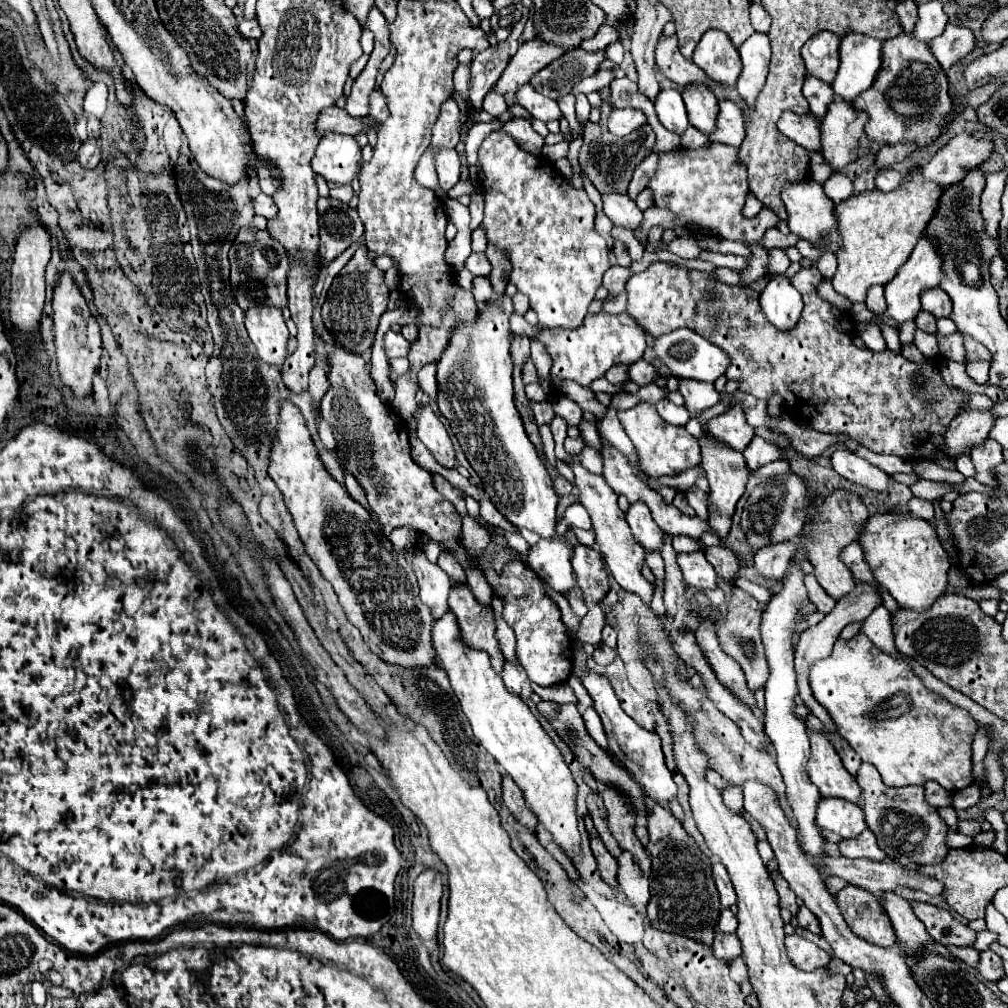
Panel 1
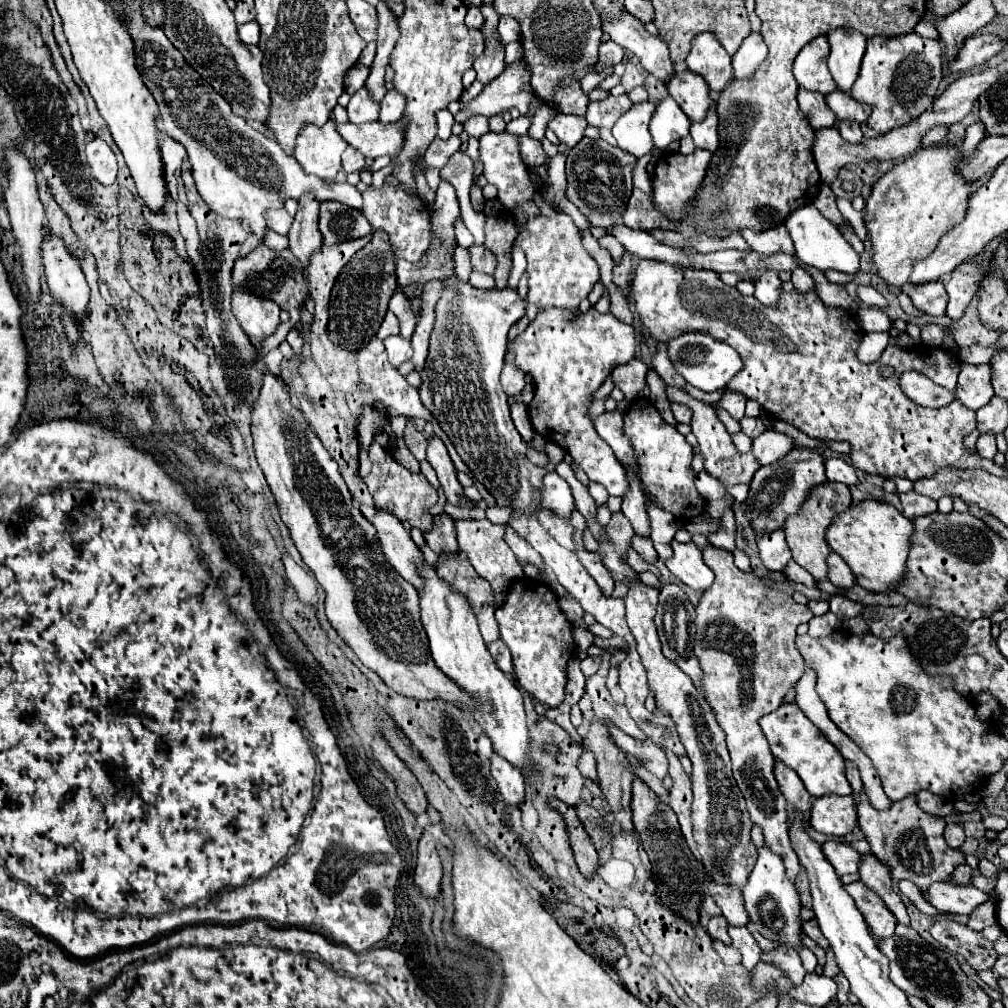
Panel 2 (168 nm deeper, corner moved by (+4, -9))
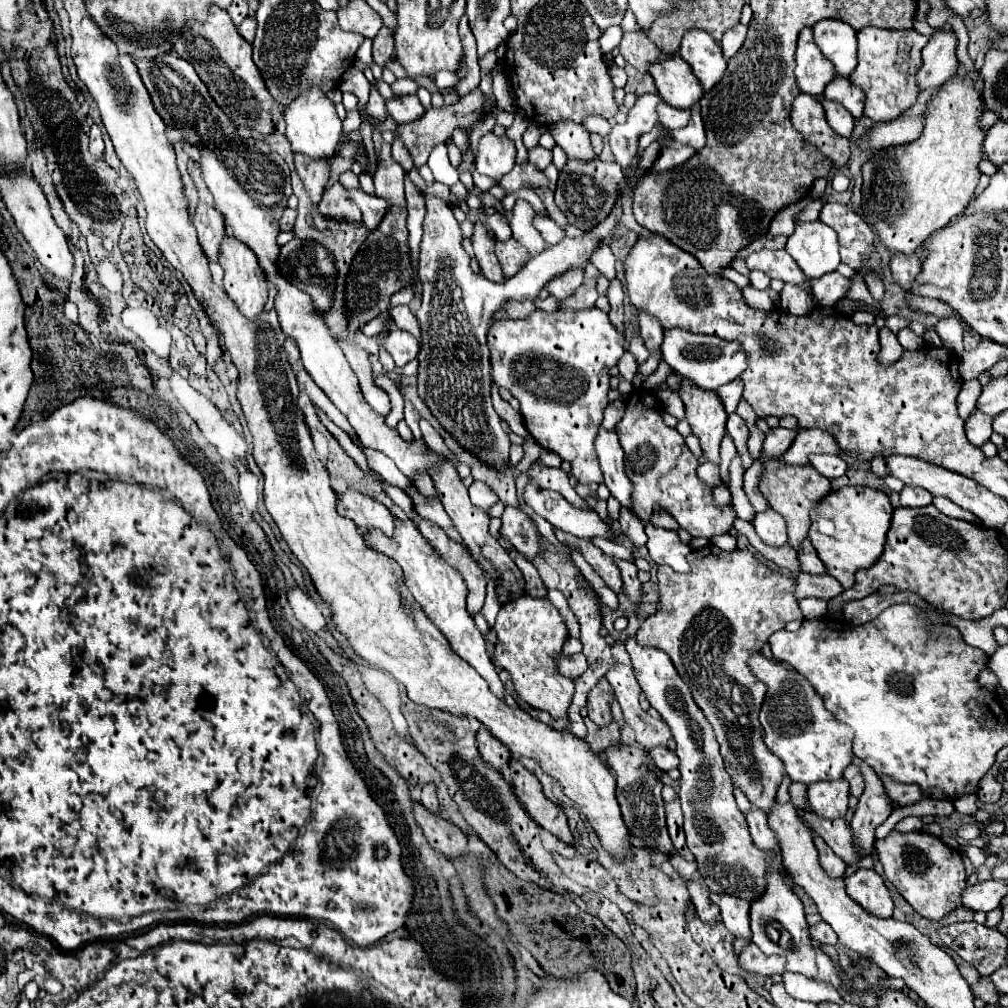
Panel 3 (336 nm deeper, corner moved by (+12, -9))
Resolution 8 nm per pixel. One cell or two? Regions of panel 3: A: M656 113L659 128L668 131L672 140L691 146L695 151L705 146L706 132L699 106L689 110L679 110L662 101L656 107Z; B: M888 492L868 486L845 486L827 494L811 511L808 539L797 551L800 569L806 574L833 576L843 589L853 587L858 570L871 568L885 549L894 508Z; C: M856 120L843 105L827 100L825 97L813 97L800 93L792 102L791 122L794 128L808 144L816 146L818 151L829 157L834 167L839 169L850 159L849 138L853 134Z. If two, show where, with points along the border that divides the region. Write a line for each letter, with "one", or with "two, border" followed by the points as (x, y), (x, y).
A: two, border (692, 109), (688, 122), (683, 127), (674, 129), (669, 134)
B: two, border (809, 539), (818, 556), (827, 572)
C: two, border (820, 97), (826, 122), (837, 133), (848, 139)

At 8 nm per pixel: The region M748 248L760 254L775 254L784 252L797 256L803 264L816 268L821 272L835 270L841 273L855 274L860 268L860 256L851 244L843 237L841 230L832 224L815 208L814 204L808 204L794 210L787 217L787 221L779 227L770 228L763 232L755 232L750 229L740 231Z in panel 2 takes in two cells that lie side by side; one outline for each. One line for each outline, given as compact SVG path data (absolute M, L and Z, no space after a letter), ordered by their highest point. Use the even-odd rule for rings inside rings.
M808 204L794 210L784 222L794 242L794 255L806 264L821 272L835 270L841 273L855 274L860 268L860 256L851 244L843 237L841 230L832 224L815 208Z
M785 224L760 233L750 229L744 229L740 233L747 242L748 248L755 252L766 255L784 252L794 255L794 242Z

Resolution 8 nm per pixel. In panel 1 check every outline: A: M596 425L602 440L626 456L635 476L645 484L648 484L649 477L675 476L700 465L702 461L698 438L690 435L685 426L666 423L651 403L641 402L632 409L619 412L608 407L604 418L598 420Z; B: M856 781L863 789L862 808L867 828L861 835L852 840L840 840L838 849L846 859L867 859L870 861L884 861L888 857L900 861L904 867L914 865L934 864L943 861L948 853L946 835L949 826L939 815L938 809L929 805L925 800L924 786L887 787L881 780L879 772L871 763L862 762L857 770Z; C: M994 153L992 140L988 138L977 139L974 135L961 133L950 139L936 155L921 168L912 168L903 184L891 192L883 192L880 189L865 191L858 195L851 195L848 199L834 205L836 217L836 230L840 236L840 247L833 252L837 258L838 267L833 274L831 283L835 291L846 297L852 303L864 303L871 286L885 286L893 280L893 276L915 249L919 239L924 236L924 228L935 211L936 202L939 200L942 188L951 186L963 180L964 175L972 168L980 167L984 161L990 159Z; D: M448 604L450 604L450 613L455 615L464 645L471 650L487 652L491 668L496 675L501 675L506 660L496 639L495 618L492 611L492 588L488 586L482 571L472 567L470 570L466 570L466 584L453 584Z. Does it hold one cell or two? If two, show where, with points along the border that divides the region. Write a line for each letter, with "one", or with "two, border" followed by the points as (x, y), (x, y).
A: two, border (618, 412), (618, 421), (635, 449), (638, 466), (648, 477)
B: two, border (867, 828), (874, 834), (876, 843), (888, 856)
C: two, border (918, 168), (917, 170), (926, 180), (931, 180), (942, 187)
D: two, border (466, 583), (472, 594), (484, 605), (491, 608)

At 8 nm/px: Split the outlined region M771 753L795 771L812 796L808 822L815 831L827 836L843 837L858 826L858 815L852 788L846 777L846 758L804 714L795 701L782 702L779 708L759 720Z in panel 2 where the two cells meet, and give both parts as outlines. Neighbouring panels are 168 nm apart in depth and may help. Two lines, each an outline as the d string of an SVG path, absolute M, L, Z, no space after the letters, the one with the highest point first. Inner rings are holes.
M795 701L782 702L775 711L761 717L759 724L773 756L795 771L812 799L825 794L852 795L852 788L846 777L846 758L827 740L816 724L807 718Z
M825 794L812 799L808 822L821 834L833 837L846 836L858 826L854 795Z

